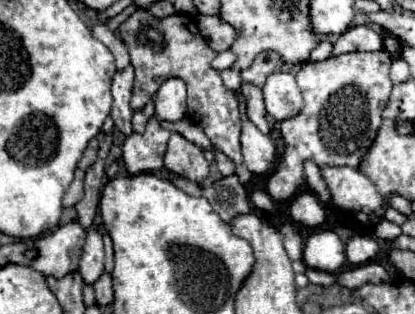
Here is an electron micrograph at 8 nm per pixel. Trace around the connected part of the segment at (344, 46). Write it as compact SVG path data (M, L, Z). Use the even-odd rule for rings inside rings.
M351 27L339 35L333 45L333 55L349 53L349 51L379 51L383 49L383 35L373 31L371 27Z

